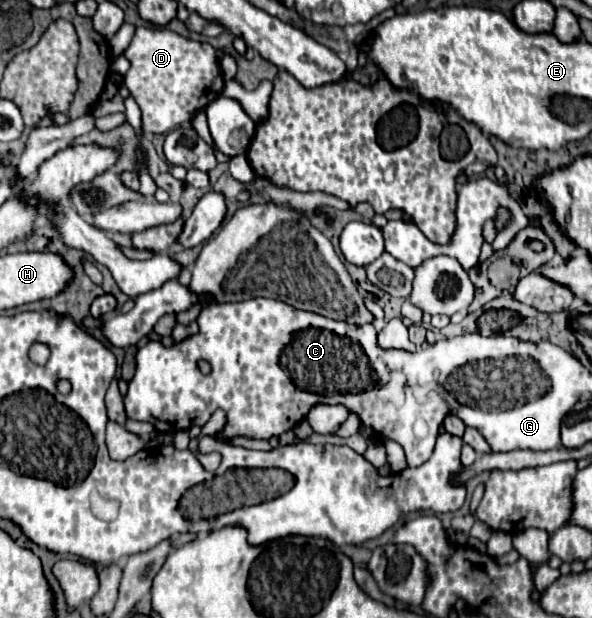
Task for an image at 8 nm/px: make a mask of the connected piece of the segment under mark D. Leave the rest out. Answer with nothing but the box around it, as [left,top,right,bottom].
[124,28,224,134]

